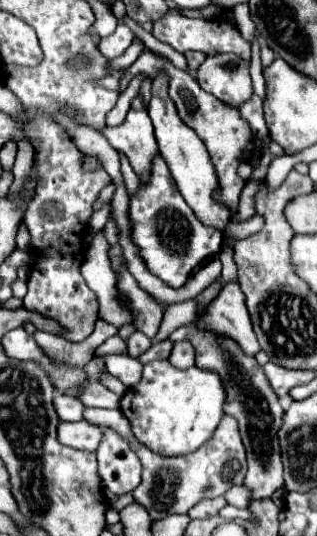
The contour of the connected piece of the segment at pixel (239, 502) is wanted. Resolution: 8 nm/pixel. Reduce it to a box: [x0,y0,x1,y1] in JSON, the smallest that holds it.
[223,485,249,507]

